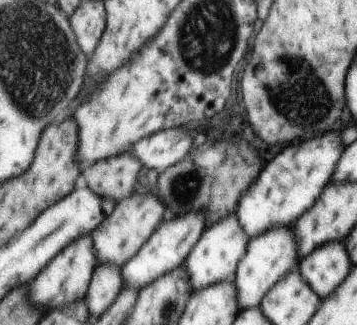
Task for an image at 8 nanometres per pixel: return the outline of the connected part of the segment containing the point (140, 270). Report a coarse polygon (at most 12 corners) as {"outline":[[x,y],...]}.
{"outline":[[205,212],[166,219],[121,268],[143,290],[179,269],[203,237]]}

